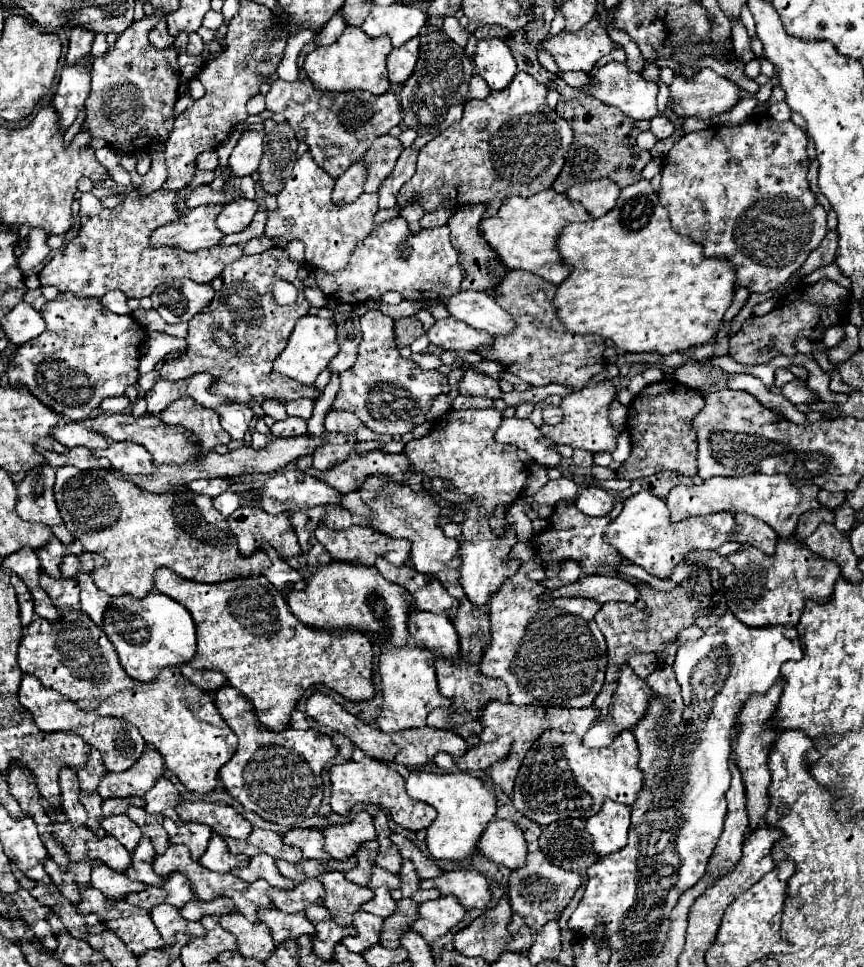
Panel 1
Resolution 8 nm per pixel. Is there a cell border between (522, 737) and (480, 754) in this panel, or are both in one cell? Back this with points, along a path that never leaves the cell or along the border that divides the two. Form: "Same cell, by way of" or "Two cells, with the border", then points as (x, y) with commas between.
Two cells, with the border (480, 742), (496, 741), (503, 735), (512, 735), (513, 738), (512, 747), (507, 758), (495, 763), (485, 773)

